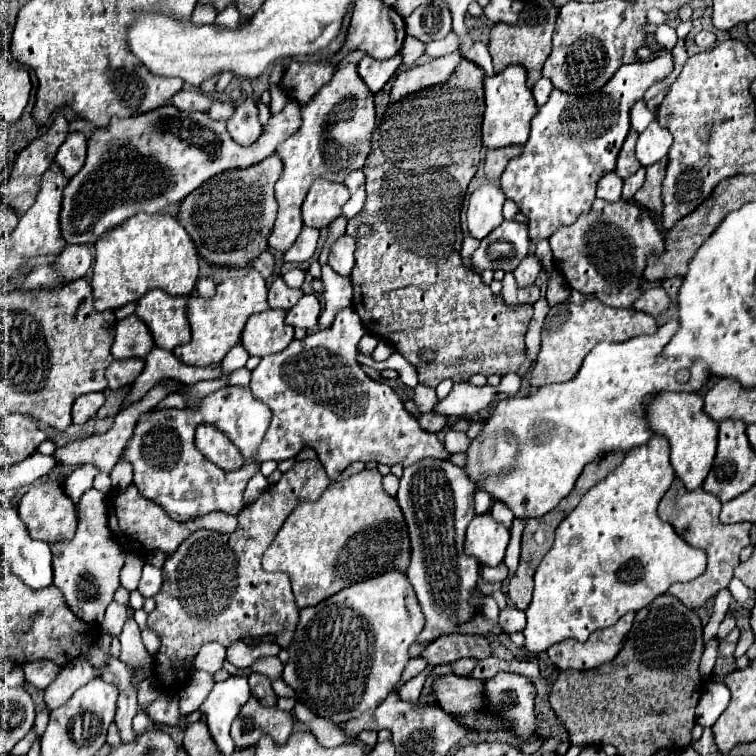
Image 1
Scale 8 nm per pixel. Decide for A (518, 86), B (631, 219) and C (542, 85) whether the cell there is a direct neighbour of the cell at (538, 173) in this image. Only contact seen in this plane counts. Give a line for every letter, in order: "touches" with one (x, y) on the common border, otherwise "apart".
A: touches (530, 126)
B: touches (575, 220)
C: touches (548, 98)

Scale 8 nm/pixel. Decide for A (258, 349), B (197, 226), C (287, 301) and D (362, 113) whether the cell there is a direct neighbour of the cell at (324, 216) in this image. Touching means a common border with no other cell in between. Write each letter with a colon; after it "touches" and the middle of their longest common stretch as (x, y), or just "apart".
A: apart
B: apart
C: apart
D: touches (308, 191)

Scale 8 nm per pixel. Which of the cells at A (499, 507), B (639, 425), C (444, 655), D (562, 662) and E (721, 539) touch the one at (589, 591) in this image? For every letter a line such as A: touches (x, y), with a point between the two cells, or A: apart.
A: apart
B: touches (640, 445)
C: apart
D: touches (591, 632)
E: touches (683, 539)

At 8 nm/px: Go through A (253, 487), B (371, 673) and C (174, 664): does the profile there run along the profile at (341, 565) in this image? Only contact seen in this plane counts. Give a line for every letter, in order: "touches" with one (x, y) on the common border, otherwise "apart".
A: apart
B: touches (352, 585)
C: touches (275, 538)

